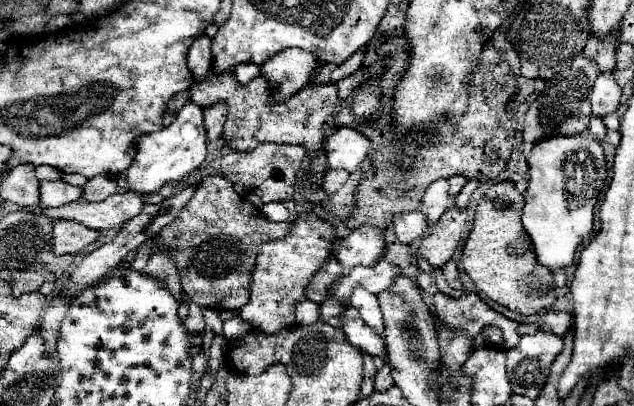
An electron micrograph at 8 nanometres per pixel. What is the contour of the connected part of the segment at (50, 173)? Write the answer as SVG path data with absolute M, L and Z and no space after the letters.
M38 166L36 168L36 178L42 182L42 180L62 180L64 174L58 170L58 168L52 168L52 166Z

